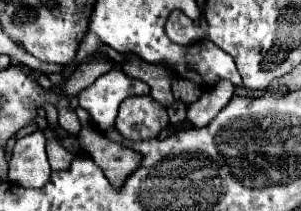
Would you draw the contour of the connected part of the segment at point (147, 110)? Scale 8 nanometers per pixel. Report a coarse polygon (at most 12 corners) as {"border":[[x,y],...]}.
{"border":[[151,95],[127,97],[115,129],[129,141],[157,139],[167,109]]}

